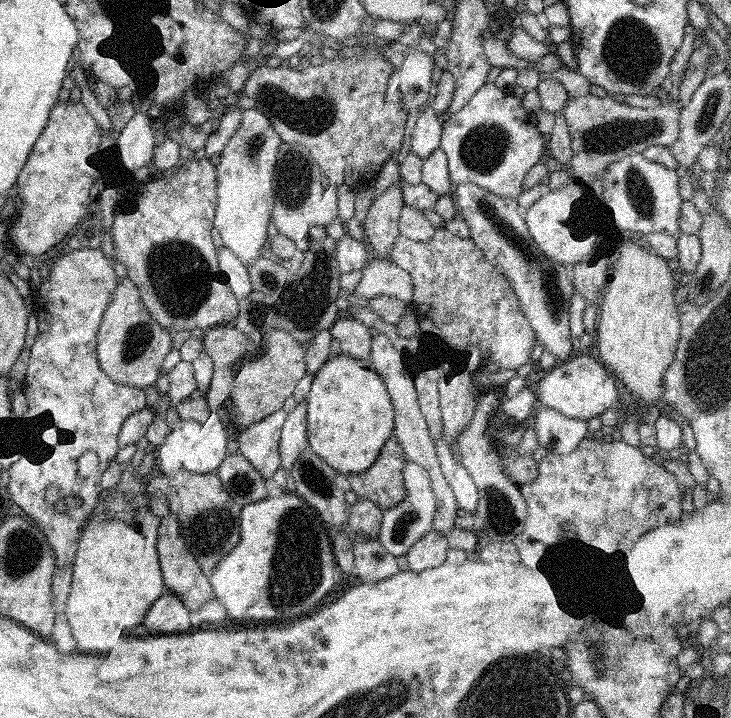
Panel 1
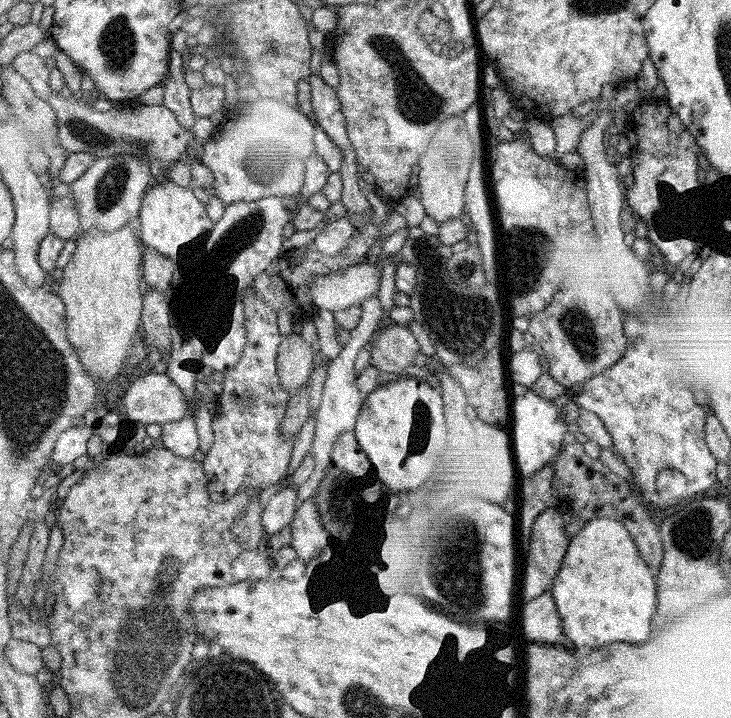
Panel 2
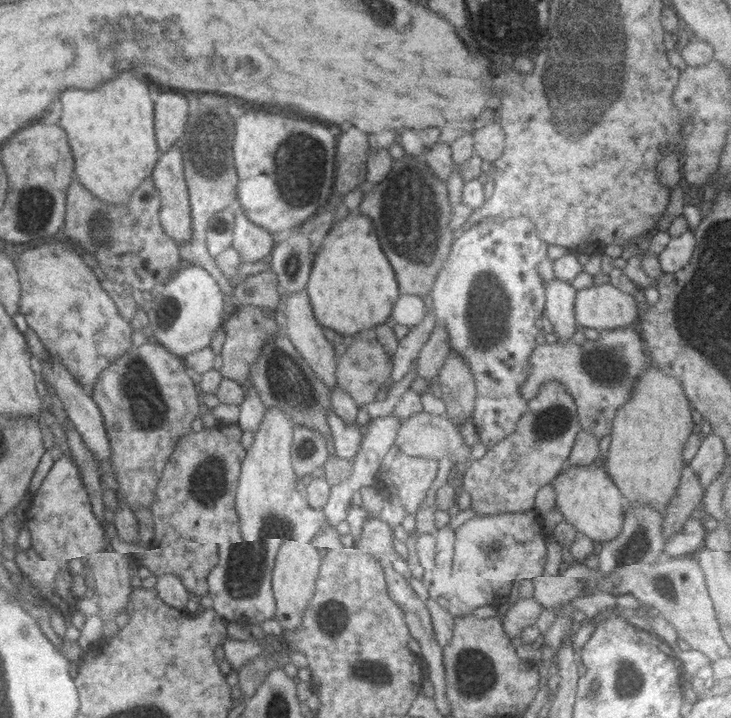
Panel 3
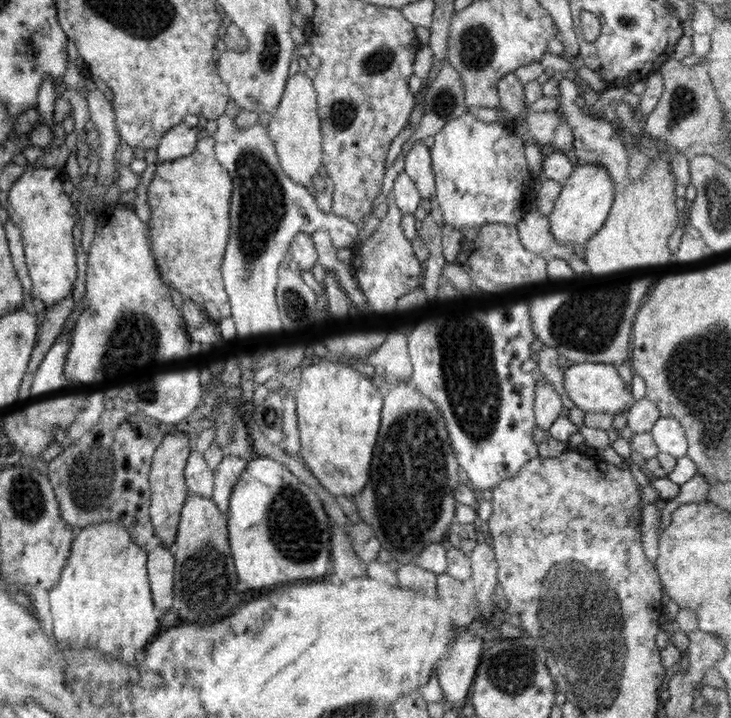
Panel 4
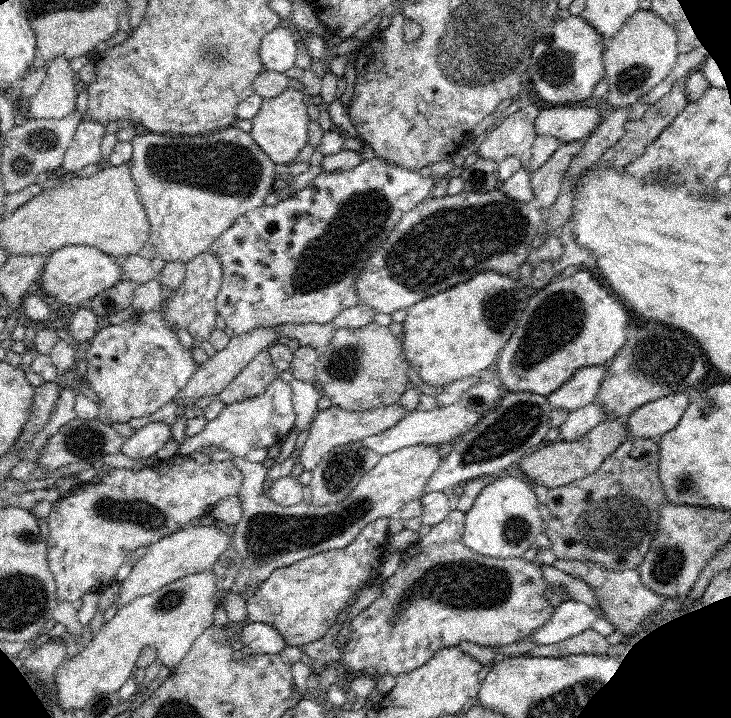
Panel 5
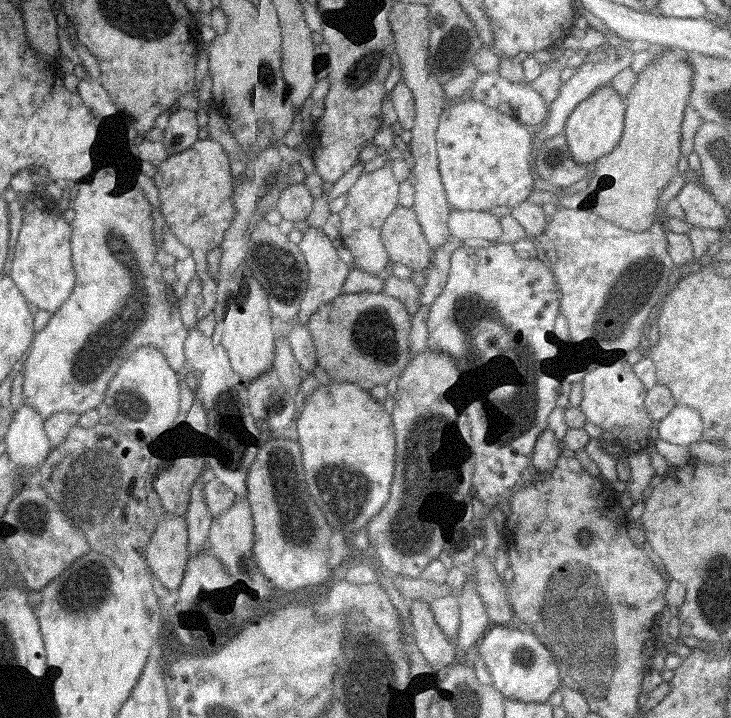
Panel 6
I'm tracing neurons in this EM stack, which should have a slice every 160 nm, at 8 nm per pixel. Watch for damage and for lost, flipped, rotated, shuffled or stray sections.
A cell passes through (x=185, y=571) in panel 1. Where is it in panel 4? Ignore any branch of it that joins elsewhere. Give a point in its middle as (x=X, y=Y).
(x=168, y=487)

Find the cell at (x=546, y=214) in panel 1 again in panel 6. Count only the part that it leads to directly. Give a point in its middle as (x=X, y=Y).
(x=595, y=129)

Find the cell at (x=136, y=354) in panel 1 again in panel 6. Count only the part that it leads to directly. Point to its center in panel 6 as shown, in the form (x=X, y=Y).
(x=21, y=116)

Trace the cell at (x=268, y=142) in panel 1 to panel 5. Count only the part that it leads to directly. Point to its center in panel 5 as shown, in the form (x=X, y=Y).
(x=270, y=536)

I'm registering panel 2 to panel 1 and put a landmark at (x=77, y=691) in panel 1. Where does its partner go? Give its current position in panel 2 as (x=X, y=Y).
(x=634, y=681)

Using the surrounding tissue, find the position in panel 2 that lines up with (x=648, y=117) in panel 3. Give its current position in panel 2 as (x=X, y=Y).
(x=87, y=586)

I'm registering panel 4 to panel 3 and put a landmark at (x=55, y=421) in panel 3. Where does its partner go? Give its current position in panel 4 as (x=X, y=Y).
(x=42, y=328)

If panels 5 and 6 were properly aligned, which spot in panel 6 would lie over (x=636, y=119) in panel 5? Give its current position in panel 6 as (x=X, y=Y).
(x=433, y=703)

